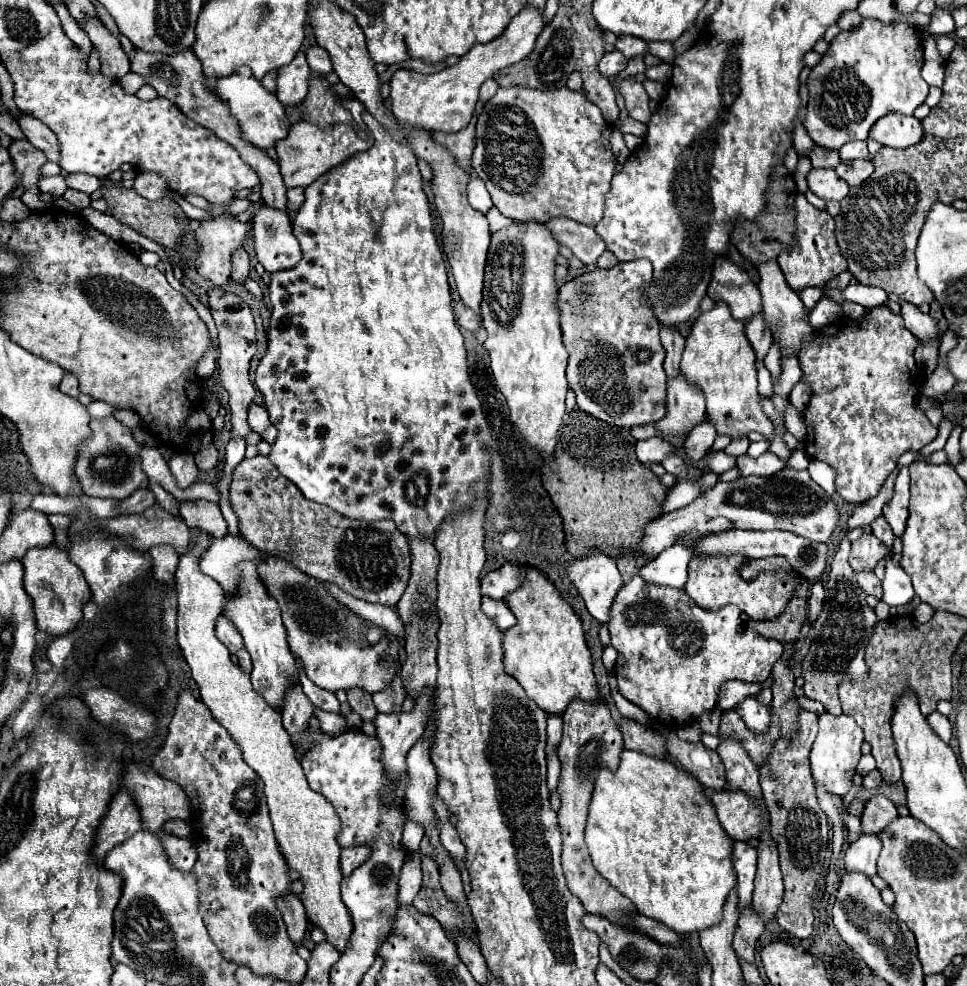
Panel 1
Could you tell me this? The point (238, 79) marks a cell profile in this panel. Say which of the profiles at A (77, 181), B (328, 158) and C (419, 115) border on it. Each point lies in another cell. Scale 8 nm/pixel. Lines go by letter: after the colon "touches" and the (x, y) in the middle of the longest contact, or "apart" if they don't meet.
A: apart
B: touches (284, 137)
C: apart

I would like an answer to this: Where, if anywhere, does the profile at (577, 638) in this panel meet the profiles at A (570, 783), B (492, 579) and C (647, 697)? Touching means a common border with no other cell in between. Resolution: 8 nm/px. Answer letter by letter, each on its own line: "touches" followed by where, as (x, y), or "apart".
A: touches (581, 699)
B: touches (518, 585)
C: apart

